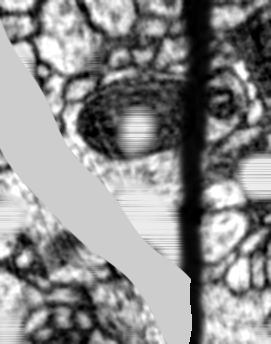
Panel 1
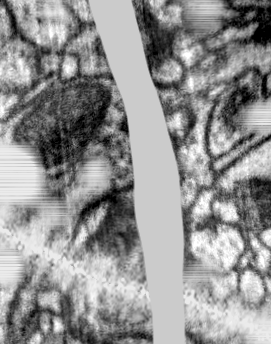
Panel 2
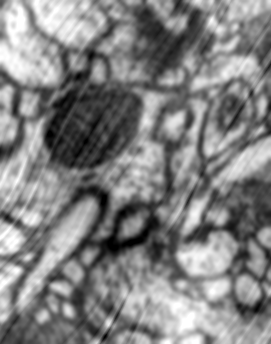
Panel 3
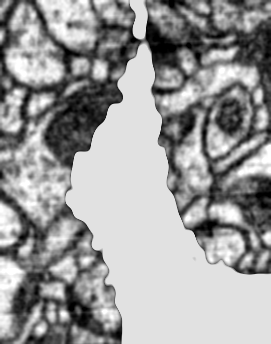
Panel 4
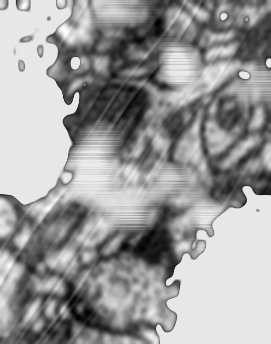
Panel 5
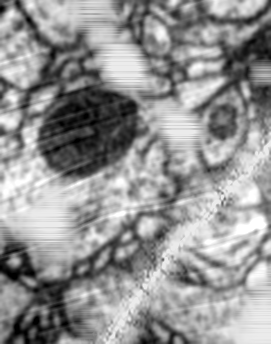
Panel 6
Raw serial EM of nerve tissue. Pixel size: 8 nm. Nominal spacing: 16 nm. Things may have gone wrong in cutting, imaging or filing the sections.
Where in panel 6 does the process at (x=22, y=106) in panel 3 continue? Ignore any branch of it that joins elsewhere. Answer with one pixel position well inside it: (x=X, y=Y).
(x=43, y=98)

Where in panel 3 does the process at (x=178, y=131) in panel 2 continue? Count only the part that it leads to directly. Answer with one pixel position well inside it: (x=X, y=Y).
(x=176, y=122)

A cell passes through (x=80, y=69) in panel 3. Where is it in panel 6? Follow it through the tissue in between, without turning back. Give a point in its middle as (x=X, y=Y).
(x=72, y=68)

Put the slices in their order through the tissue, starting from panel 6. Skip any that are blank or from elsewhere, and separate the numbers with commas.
6, 1, 5, 4, 2, 3

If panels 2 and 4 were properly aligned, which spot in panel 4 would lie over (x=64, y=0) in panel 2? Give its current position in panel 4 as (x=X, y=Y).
(x=94, y=5)

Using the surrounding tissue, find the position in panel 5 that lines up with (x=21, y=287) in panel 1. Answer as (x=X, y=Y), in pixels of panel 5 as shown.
(x=21, y=272)

